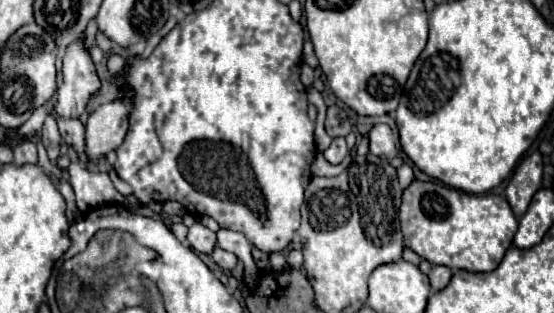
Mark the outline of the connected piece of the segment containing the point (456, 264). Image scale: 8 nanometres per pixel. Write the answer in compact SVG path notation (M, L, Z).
M413 180L403 192L399 218L405 246L421 258L433 264L445 264L451 270L495 270L517 232L517 218L503 196L465 194L439 182Z

